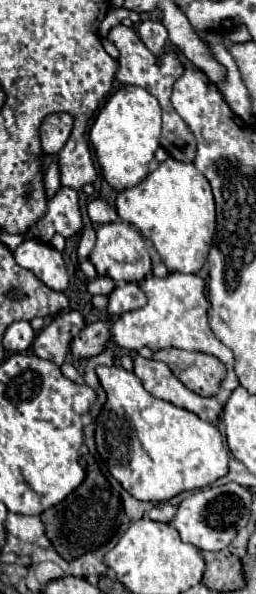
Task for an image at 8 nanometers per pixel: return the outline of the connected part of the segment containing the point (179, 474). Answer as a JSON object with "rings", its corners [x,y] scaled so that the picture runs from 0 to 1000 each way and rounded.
{"rings":[[[383,618],[375,628],[422,665],[422,675],[375,705],[375,756],[438,803],[469,810],[516,837],[586,847],[633,847],[695,830],[789,823],[891,796],[891,759],[844,715],[711,685],[594,668],[547,648],[547,638],[477,618]]]}

